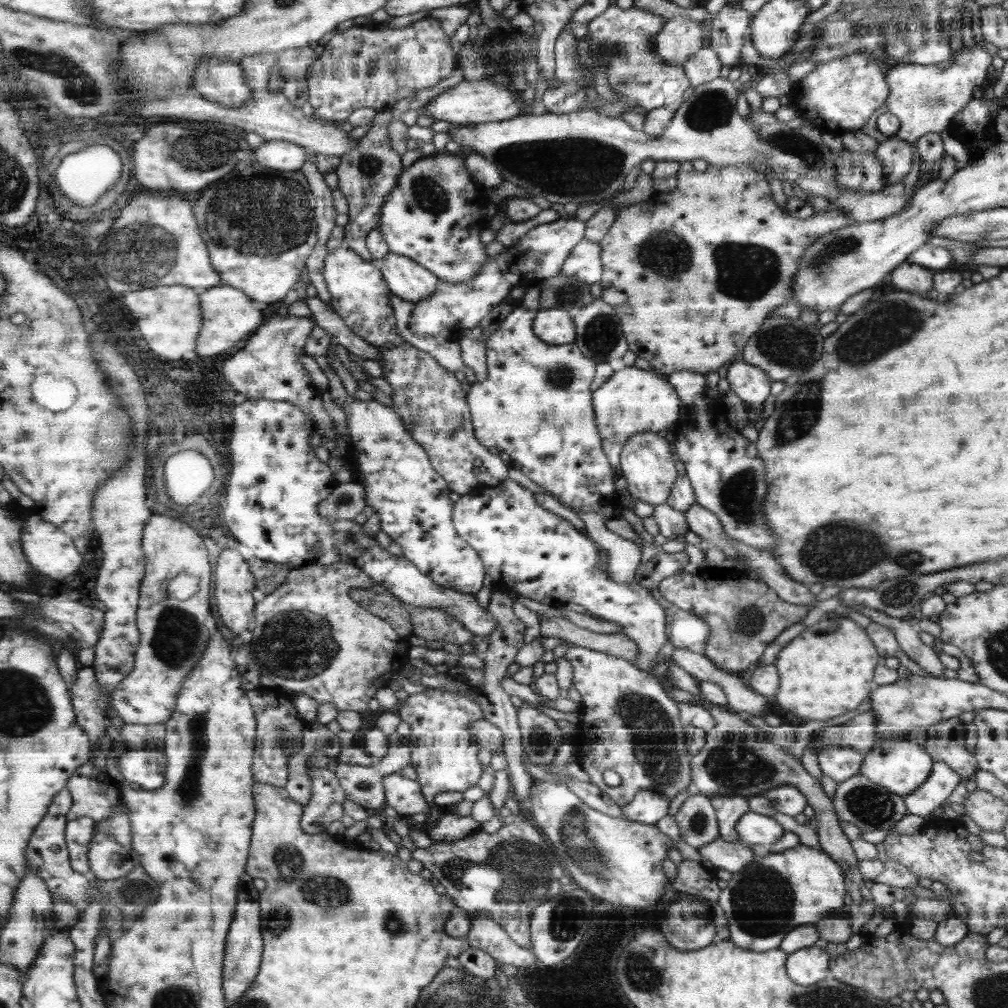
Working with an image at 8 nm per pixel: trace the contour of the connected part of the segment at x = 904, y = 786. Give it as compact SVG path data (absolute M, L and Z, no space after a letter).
M914 737L900 741L883 741L876 747L864 752L859 773L868 780L905 797L907 794L914 793L927 778L931 776L934 759L927 753L922 745L918 745Z

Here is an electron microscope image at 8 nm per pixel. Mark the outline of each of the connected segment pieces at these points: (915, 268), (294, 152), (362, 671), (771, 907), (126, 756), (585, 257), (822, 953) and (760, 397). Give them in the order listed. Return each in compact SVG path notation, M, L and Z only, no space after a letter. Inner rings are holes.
M914 262L900 264L891 275L890 282L902 288L902 291L922 292L922 295L926 295L934 288L934 270Z
M267 141L254 150L254 158L268 168L286 173L302 169L307 161L307 150L294 142Z
M348 563L321 564L298 568L288 574L272 593L256 605L256 626L253 626L251 652L268 685L286 694L307 694L320 704L331 702L340 711L364 712L378 688L388 687L394 674L402 671L410 644L400 638L395 627L378 615L361 607L350 595L352 589L368 588L376 583L360 567Z
M799 843L794 848L767 856L755 856L745 868L734 872L728 881L728 888L720 890L715 905L721 906L728 919L729 940L736 946L756 953L779 949L788 932L802 925L814 925L827 918L832 912L844 909L844 878L839 863L836 863L824 850Z
M131 750L122 753L117 760L117 767L123 774L123 781L144 790L156 790L165 783L167 755L158 750Z
M584 238L575 246L571 256L564 261L561 273L575 276L580 282L596 284L602 280L602 246L599 242L590 242Z
M813 945L786 954L786 970L792 982L802 986L815 985L830 976L831 956L822 948Z
M742 361L733 362L727 371L731 391L754 413L763 411L762 404L770 396L770 375L760 367Z

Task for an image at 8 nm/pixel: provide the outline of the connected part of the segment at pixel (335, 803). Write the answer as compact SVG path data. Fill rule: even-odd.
M307 768L312 782L311 798L304 805L303 830L308 834L320 834L327 830L335 820L344 815L342 803L347 799L338 777L332 771Z

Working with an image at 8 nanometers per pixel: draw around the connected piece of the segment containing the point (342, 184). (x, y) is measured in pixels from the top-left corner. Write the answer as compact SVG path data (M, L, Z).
M390 111L378 112L371 122L371 128L359 140L359 145L343 154L335 173L338 175L338 190L348 201L349 221L344 227L343 245L360 255L362 259L374 262L370 248L367 246L367 234L379 226L380 213L389 194L402 174L400 154L390 148L388 140L388 126L392 122Z

